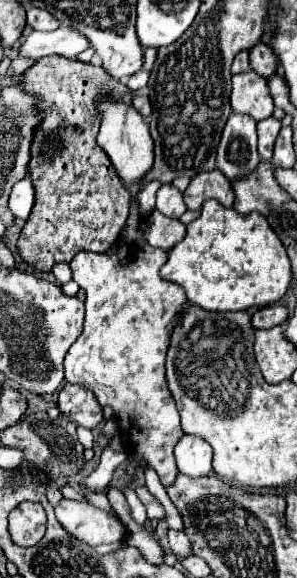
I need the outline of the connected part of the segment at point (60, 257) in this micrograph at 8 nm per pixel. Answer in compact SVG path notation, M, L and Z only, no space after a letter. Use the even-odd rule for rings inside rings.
M63 56L41 58L33 68L29 68L23 74L23 78L19 80L19 86L25 92L39 94L43 98L45 120L43 124L37 126L37 132L31 144L29 174L35 186L35 206L17 240L17 252L27 264L35 266L37 270L51 272L53 264L71 262L71 258L81 250L99 252L99 254L107 252L127 222L127 216L131 210L131 192L123 184L123 180L119 180L109 156L95 142L95 136L101 124L95 110L97 94L103 90L123 94L127 92L127 88L115 82L103 68L95 68L91 64L83 64L79 60L69 60Z

